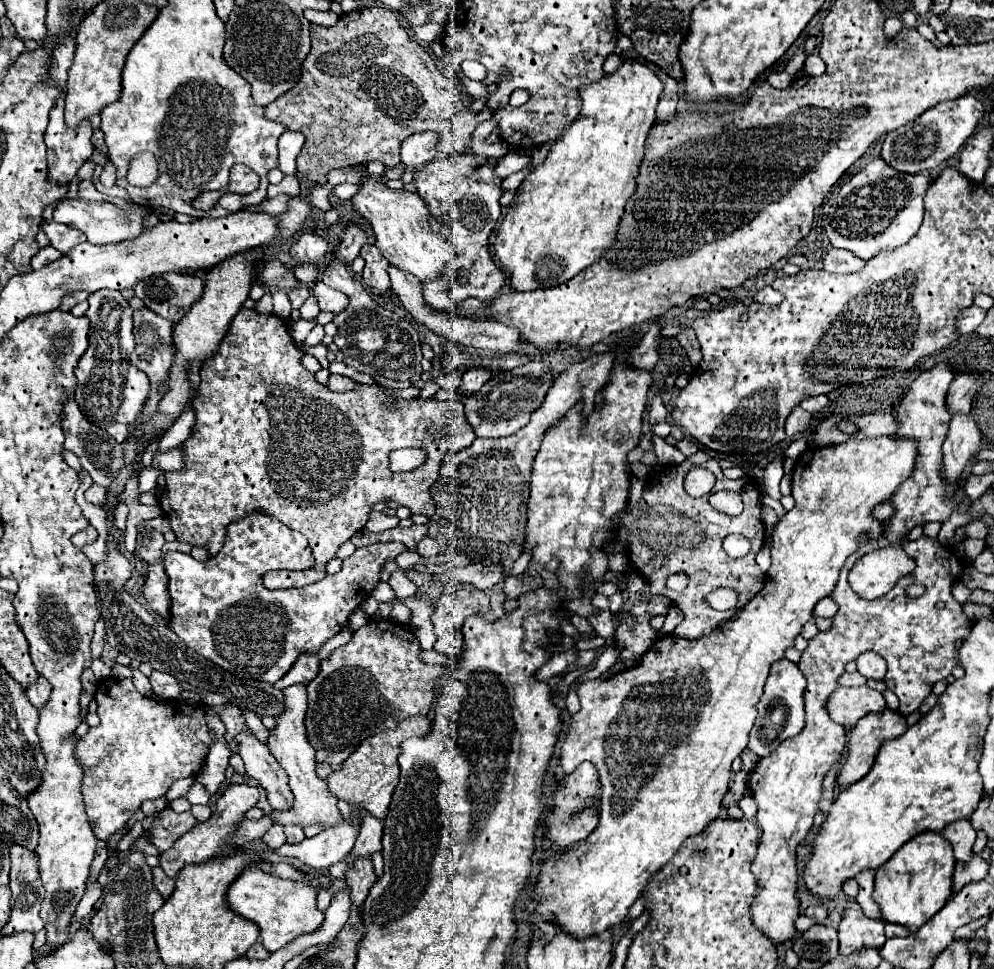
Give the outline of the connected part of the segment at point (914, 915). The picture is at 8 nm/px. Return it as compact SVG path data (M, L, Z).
M920 834L920 838L912 838L912 842L906 842L884 866L880 866L880 870L876 870L874 900L880 906L884 922L900 924L910 934L916 934L918 928L924 926L950 900L954 864L956 864L956 860L952 856L952 846L948 846L948 842L944 842L944 838L940 834Z

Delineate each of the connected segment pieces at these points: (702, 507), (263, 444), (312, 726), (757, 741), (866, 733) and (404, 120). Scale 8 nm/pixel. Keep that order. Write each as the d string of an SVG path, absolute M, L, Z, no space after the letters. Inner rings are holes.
M684 460L682 464L670 464L670 466L660 466L660 470L650 474L650 486L642 492L642 500L638 506L626 506L618 516L612 518L612 528L616 534L616 540L626 546L626 554L630 560L630 566L646 580L648 590L644 592L644 596L630 608L628 618L620 620L620 626L616 628L616 644L626 644L626 650L622 650L620 660L610 668L610 672L618 672L624 668L622 660L640 656L644 652L650 650L650 646L656 640L656 630L650 626L650 620L656 616L654 612L648 610L648 602L652 596L664 596L668 598L676 608L684 610L686 618L684 624L680 628L674 630L676 636L680 638L688 638L688 640L698 640L706 634L710 634L712 630L716 630L716 626L720 626L720 622L730 620L742 606L746 606L764 586L764 578L766 574L758 568L754 556L756 552L764 546L764 524L760 518L762 512L762 504L760 504L760 494L758 494L758 484L750 478L740 478L740 480L728 480L722 472L718 472L718 468L714 466L716 462L706 462L704 466L710 468L716 474L716 488L714 490L734 490L742 496L744 502L744 512L740 516L726 516L720 514L716 510L712 510L712 506L708 504L708 496L702 498L692 498L686 494L684 490L684 476L686 472L692 468L692 464L688 460ZM732 532L740 532L744 534L750 542L752 542L752 550L750 550L750 560L734 560L728 558L722 550L722 540L732 534ZM664 536L666 538L676 538L678 544L678 552L674 556L664 556ZM672 574L686 574L688 576L688 586L684 588L684 592L672 592L666 588L666 578ZM720 586L728 586L734 588L738 592L738 604L736 608L728 610L728 612L718 612L714 608L710 608L704 600L706 596L720 588Z
M240 310L232 324L230 324L230 330L228 334L224 336L224 340L220 342L220 350L210 356L204 366L200 368L200 388L198 388L198 394L194 398L194 412L196 412L196 424L192 428L192 436L184 442L184 454L186 454L186 470L182 472L172 472L172 474L166 474L166 486L164 486L164 492L160 496L160 506L164 510L164 514L170 518L170 528L172 532L176 534L176 540L178 542L186 542L190 546L202 546L206 548L212 556L218 554L222 550L222 536L224 536L224 530L236 522L238 518L242 516L248 516L248 514L254 514L254 512L266 512L268 516L274 516L278 518L282 524L290 526L292 530L298 530L302 532L310 546L312 546L312 554L316 558L316 566L308 568L308 570L274 570L274 572L268 572L264 574L264 586L268 586L270 590L278 590L278 588L300 588L300 586L306 586L306 584L312 584L312 582L318 582L326 576L326 570L322 570L324 566L330 561L330 558L334 558L336 550L348 542L358 530L362 530L368 522L368 514L372 512L372 506L376 502L396 502L400 506L406 506L412 510L412 514L422 514L422 516L428 516L432 518L434 516L434 502L432 502L432 496L430 496L430 486L436 482L438 478L438 468L444 460L446 454L450 452L460 452L468 446L472 446L474 442L474 434L472 434L472 426L468 426L468 420L464 418L464 406L462 402L442 402L442 400L434 400L434 398L410 398L410 400L404 400L404 398L396 398L396 396L390 396L386 390L382 390L380 386L376 384L358 384L356 390L352 392L344 392L344 394L338 394L338 392L330 392L328 388L320 386L316 380L314 380L314 374L308 372L302 362L302 352L296 348L292 336L288 334L288 326L286 322L282 322L280 318L276 316L264 316L264 314L256 314L254 310ZM396 448L424 448L428 450L428 460L416 468L414 472L408 472L408 474L394 474L388 464L388 454Z
M370 620L352 634L346 646L322 662L320 674L308 684L306 730L308 742L316 748L316 762L342 764L366 738L396 728L408 716L426 716L432 708L434 688L440 676L442 666L428 666L420 660L420 642L412 632L390 620Z
M786 658L772 664L768 680L764 684L762 698L756 704L758 716L750 730L750 742L748 742L748 748L756 752L760 758L770 756L786 738L792 738L804 730L804 704L802 704L804 686L806 678L804 674L800 674L796 664L792 664Z
M882 710L880 714L866 714L864 718L860 718L850 734L848 756L836 782L840 786L848 786L866 776L882 742L902 736L906 730L908 724L898 710Z
M368 6L350 14L342 14L336 26L310 26L312 48L302 66L300 82L280 96L280 100L266 106L268 118L284 122L288 130L302 132L306 144L298 156L298 174L314 184L324 184L330 170L364 166L380 160L386 166L400 164L400 144L416 134L432 130L440 134L444 150L454 156L470 152L470 138L476 130L476 114L470 114L470 100L444 78L436 68L432 56L410 38L408 30L400 24L396 12L382 6Z

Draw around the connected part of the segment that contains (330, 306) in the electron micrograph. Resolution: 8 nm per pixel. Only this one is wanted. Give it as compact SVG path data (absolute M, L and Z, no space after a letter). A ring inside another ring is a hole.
M318 282L316 288L314 288L314 294L318 298L318 306L322 312L342 312L344 306L348 306L348 296L334 290L334 288L328 288L326 284Z

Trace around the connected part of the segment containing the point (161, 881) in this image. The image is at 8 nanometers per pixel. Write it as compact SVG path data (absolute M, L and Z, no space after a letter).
M160 866L153 868L153 871L160 871L153 873L154 890L158 890L162 894L162 898L168 900L168 896L172 896L172 892L174 892L174 878L168 877Z

